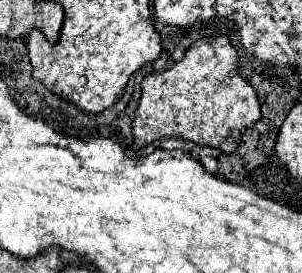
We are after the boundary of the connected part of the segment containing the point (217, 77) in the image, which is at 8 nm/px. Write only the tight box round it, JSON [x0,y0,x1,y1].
[132,34,260,154]

